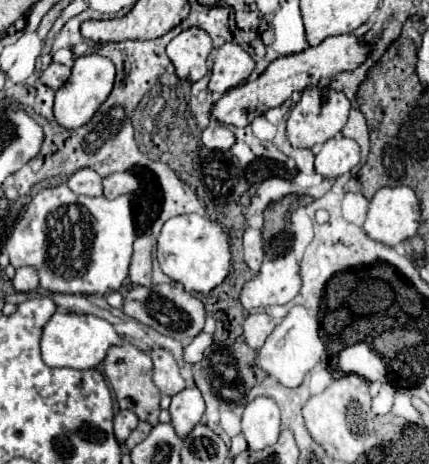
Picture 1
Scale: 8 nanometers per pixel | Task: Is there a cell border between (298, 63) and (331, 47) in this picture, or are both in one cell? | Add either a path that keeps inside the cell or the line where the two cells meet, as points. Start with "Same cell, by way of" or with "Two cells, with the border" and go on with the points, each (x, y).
Same cell, by way of (298, 62)

